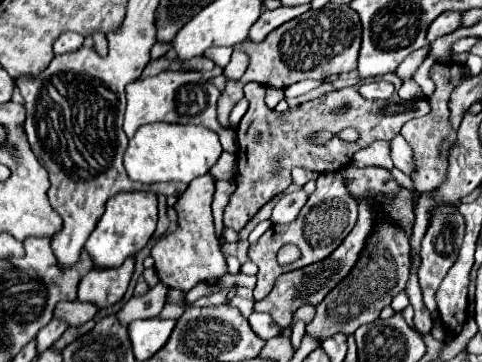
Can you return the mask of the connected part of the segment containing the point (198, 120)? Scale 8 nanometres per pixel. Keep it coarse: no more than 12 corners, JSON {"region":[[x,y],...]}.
{"region":[[166,71],[126,87],[124,133],[192,123],[236,153],[216,119],[220,89],[196,71]]}

